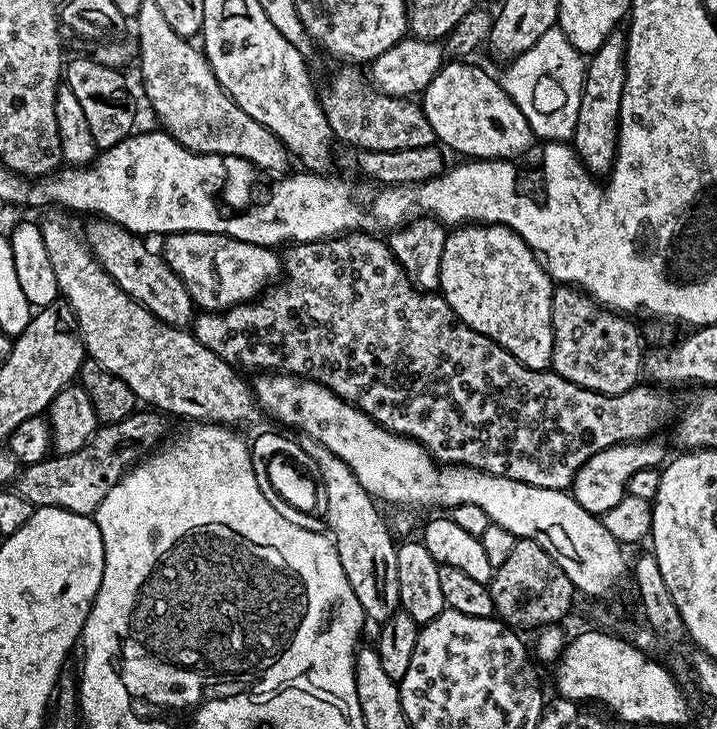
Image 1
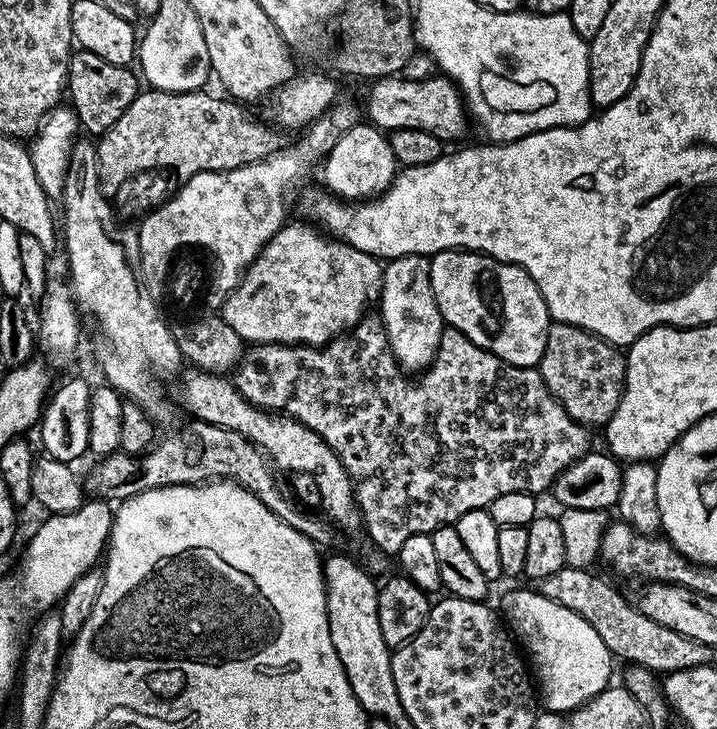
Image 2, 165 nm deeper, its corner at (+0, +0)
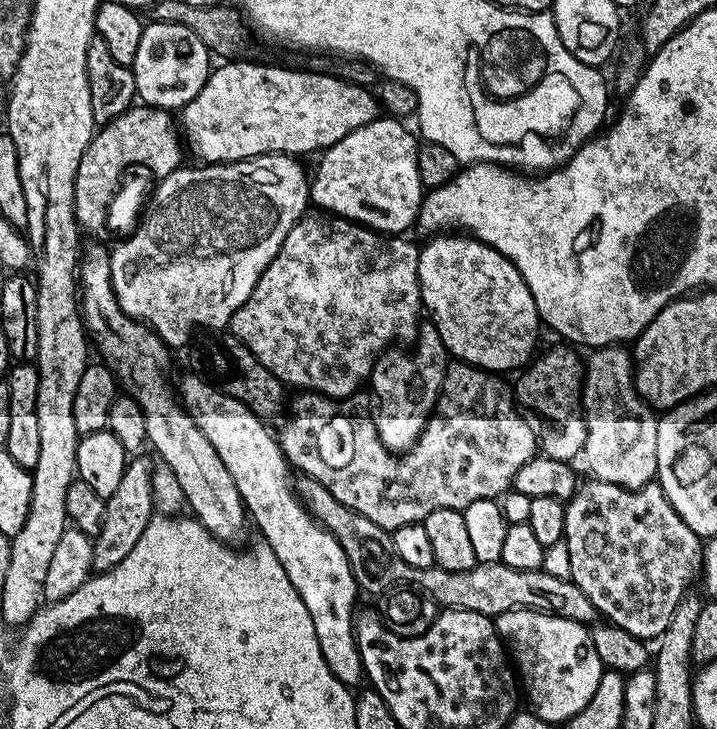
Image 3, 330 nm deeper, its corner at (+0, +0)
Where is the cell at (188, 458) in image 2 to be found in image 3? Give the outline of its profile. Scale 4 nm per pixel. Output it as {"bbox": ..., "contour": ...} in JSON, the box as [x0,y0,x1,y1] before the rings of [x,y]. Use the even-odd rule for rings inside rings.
{"bbox":[294,474,598,626],"contour":[[[300,474],[295,477],[294,487],[306,511],[327,532],[334,534],[338,546],[342,546],[356,579],[357,589],[361,593],[383,593],[393,586],[411,586],[427,592],[444,610],[470,610],[474,614],[495,618],[515,608],[533,608],[535,612],[551,612],[554,616],[561,616],[585,626],[591,625],[597,619],[598,613],[590,598],[586,598],[586,594],[582,594],[582,590],[578,590],[578,586],[570,578],[555,576],[543,570],[514,570],[501,563],[476,563],[470,570],[461,572],[442,570],[435,566],[410,566],[402,562],[402,558],[398,558],[390,532],[385,532],[383,528],[370,522],[370,519],[338,502],[321,482]]]}

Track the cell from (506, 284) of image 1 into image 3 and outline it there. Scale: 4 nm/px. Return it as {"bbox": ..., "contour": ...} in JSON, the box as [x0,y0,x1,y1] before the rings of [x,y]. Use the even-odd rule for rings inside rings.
{"bbox":[418,234,542,374],"contour":[[[436,234],[431,237],[432,240],[428,245],[420,248],[420,261],[418,262],[418,278],[420,279],[420,299],[423,307],[430,315],[430,323],[438,330],[438,334],[442,338],[442,342],[448,348],[449,357],[455,358],[457,361],[465,364],[473,364],[475,368],[483,368],[486,372],[493,374],[505,374],[511,368],[520,370],[529,363],[530,357],[533,355],[532,347],[536,344],[536,331],[542,328],[542,321],[538,310],[534,306],[534,298],[530,294],[530,290],[526,286],[526,282],[522,278],[522,274],[518,274],[518,270],[510,263],[502,254],[498,254],[498,250],[494,250],[489,244],[484,244],[480,240],[473,240],[464,234]]]}

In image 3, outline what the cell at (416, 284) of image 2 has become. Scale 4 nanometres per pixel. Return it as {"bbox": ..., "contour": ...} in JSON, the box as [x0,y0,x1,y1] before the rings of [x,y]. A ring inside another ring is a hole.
{"bbox":[370,322,450,454],"contour":[[[430,322],[419,325],[418,335],[411,345],[412,352],[403,352],[400,348],[403,347],[392,346],[381,352],[370,377],[372,392],[376,395],[374,417],[377,434],[393,454],[412,448],[422,434],[437,406],[444,373],[448,371],[450,363],[448,348]]]}

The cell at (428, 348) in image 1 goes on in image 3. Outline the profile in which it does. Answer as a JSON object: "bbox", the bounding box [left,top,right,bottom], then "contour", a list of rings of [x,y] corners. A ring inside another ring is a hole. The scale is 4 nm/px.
{"bbox":[276,363,537,533],"contour":[[[449,363],[437,406],[427,426],[414,446],[396,457],[377,434],[369,403],[367,406],[359,396],[338,401],[324,393],[303,391],[293,404],[291,401],[292,416],[280,432],[277,431],[276,437],[284,457],[295,471],[321,482],[338,502],[392,533],[404,525],[423,523],[434,510],[463,511],[472,502],[501,497],[511,489],[518,470],[537,456],[536,428],[520,417],[521,409],[509,385],[507,388],[500,380],[503,379],[499,375],[475,368],[473,364]]]}

